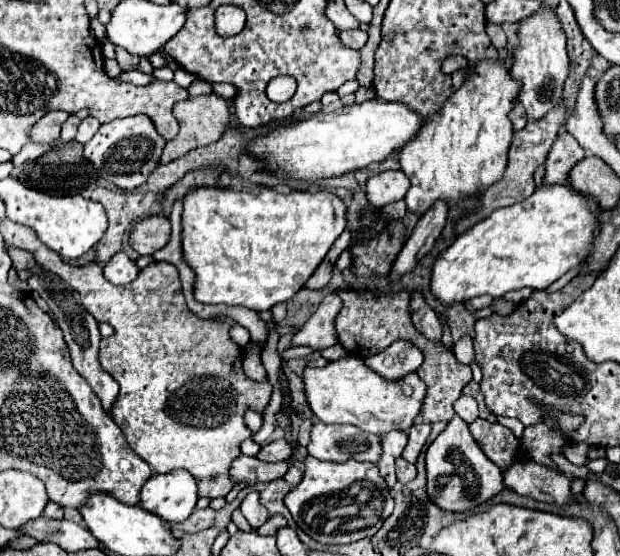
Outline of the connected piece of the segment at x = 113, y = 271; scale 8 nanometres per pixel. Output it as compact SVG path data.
M124 251L116 253L106 265L104 265L104 277L114 283L114 285L126 285L128 281L134 281L134 277L138 275L138 267L132 259L128 259L128 255Z

